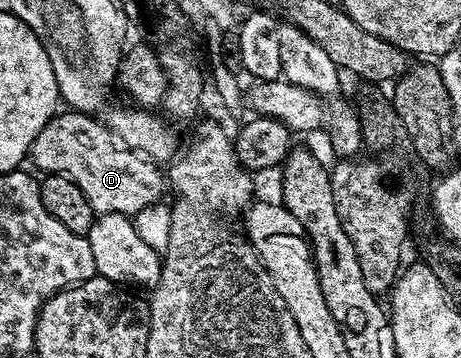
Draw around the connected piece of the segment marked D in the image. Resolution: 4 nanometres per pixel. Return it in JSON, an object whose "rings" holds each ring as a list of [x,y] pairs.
{"rings":[[[67,109],[66,114],[63,112],[55,113],[54,117],[48,120],[48,124],[44,124],[44,128],[40,128],[40,132],[36,136],[36,140],[30,145],[28,155],[29,161],[34,161],[33,169],[35,171],[42,170],[46,174],[65,174],[67,178],[71,178],[76,184],[76,188],[80,188],[80,192],[84,192],[84,196],[88,198],[88,204],[92,204],[95,215],[108,213],[118,213],[132,216],[136,212],[140,212],[140,208],[148,208],[153,202],[159,201],[162,195],[162,182],[164,186],[164,174],[160,171],[159,163],[153,158],[147,158],[138,150],[128,150],[121,144],[110,142],[98,142],[104,135],[101,125],[94,123],[95,119],[89,114],[83,114],[77,110]]]}

